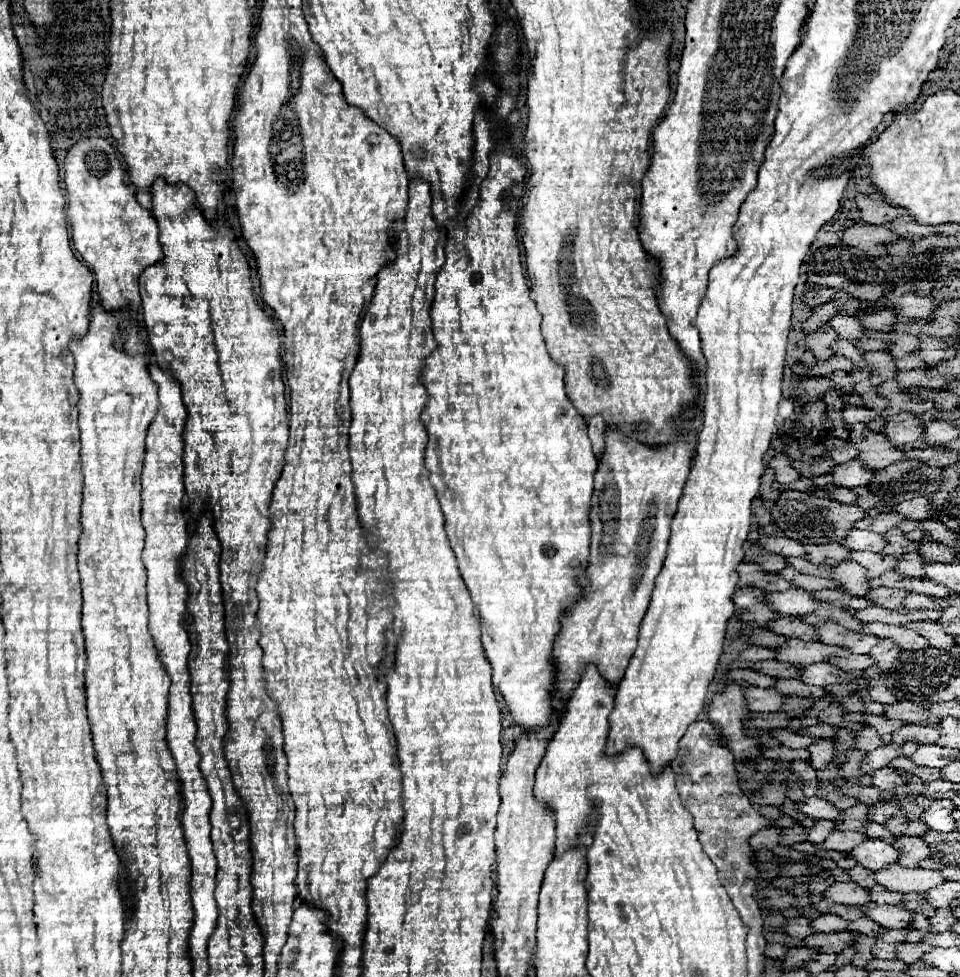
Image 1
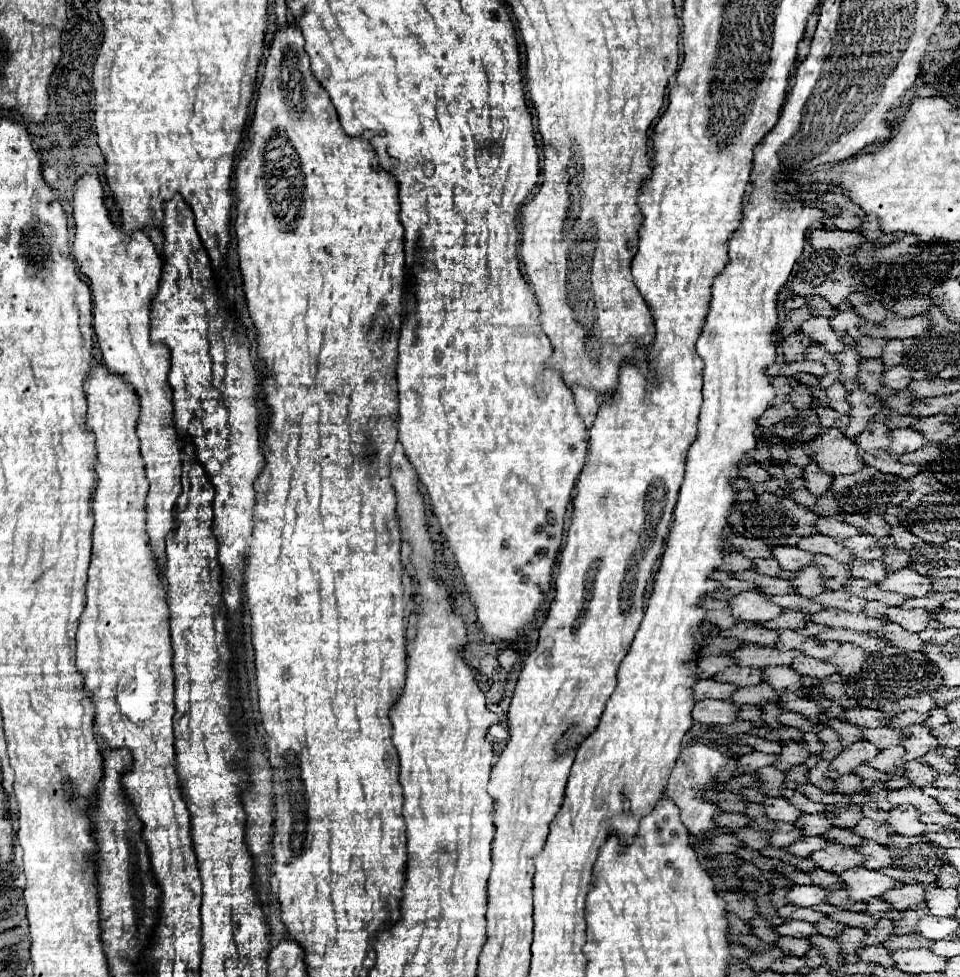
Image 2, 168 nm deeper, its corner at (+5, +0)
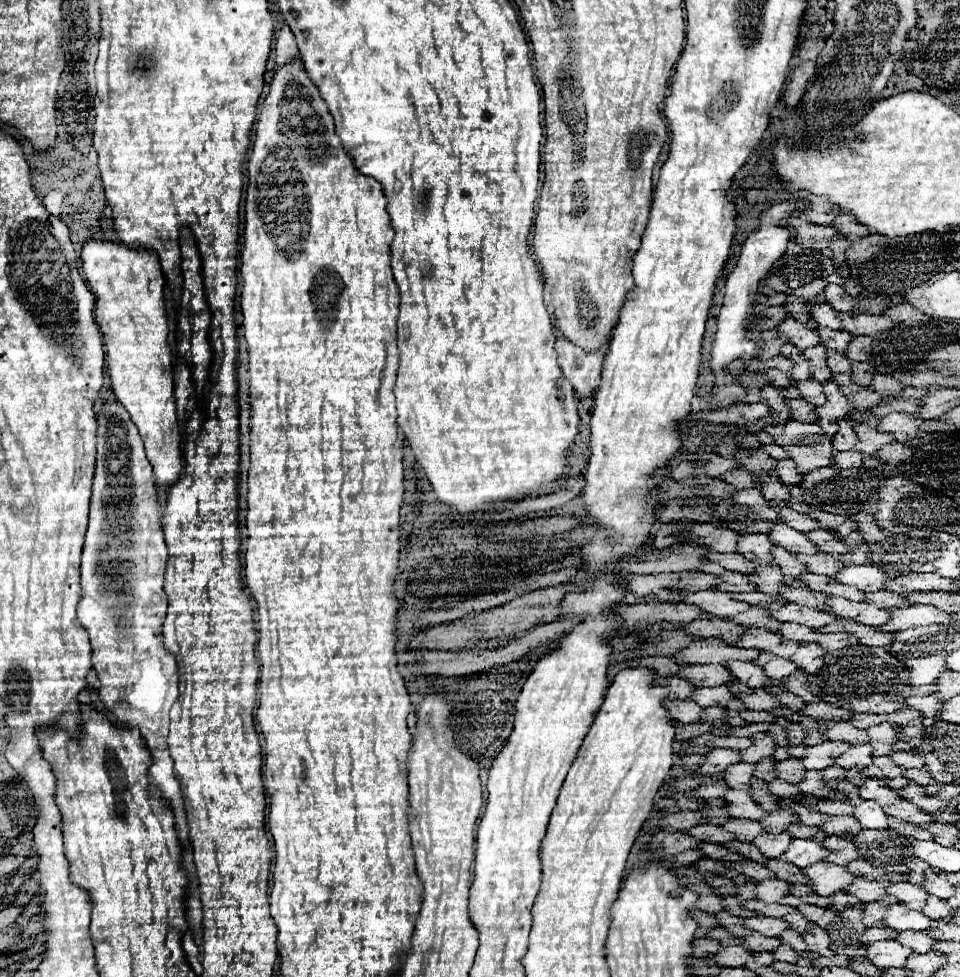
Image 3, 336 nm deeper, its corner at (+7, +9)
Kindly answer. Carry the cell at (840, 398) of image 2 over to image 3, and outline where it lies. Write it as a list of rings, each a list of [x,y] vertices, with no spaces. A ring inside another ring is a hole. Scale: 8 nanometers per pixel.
[[[803,380],[803,382],[797,382],[795,384],[797,386],[797,390],[801,392],[801,398],[803,400],[807,400],[809,404],[813,404],[813,406],[821,406],[821,404],[825,404],[825,394],[823,394],[823,384],[821,382],[817,382],[817,380]]]

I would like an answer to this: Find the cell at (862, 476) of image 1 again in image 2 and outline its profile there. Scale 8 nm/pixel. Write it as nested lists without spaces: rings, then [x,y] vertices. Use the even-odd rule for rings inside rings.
[[[811,463],[811,465],[805,467],[803,477],[805,477],[805,481],[807,481],[807,489],[809,489],[813,495],[817,495],[817,497],[823,495],[823,493],[827,493],[827,491],[831,489],[831,483],[833,483],[831,473],[821,471],[821,467],[815,465],[815,463]]]

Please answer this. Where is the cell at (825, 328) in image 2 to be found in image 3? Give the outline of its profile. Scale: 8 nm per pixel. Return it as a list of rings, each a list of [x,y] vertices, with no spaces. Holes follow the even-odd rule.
[[[785,318],[777,328],[775,328],[781,336],[785,336],[791,344],[795,344],[799,350],[811,348],[815,344],[819,344],[819,336],[815,330],[803,326],[801,322],[793,320],[793,318]]]

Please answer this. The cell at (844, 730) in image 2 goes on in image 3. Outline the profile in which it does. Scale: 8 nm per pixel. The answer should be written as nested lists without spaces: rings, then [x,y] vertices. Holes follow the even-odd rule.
[[[775,708],[775,710],[771,710],[771,714],[783,716],[783,718],[787,718],[789,722],[799,724],[799,726],[805,730],[805,738],[801,740],[801,744],[813,746],[813,744],[825,742],[825,740],[823,740],[823,732],[821,732],[817,720],[813,720],[813,718],[809,718],[809,716],[801,716],[799,712],[793,712],[793,710],[787,710],[787,708]]]

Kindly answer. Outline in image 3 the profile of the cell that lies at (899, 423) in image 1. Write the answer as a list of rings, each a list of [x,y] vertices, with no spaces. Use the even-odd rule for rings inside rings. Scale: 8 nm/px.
[[[841,422],[837,434],[831,438],[833,452],[843,452],[843,450],[853,450],[853,442],[857,442],[857,436],[853,434],[853,426],[849,422]]]

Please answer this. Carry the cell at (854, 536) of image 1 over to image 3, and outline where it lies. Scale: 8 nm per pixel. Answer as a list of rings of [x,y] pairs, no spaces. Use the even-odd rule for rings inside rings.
[[[777,522],[769,530],[769,540],[775,546],[781,546],[791,554],[815,554],[815,544],[809,542],[803,532],[797,532],[797,530],[785,526],[783,522]]]

